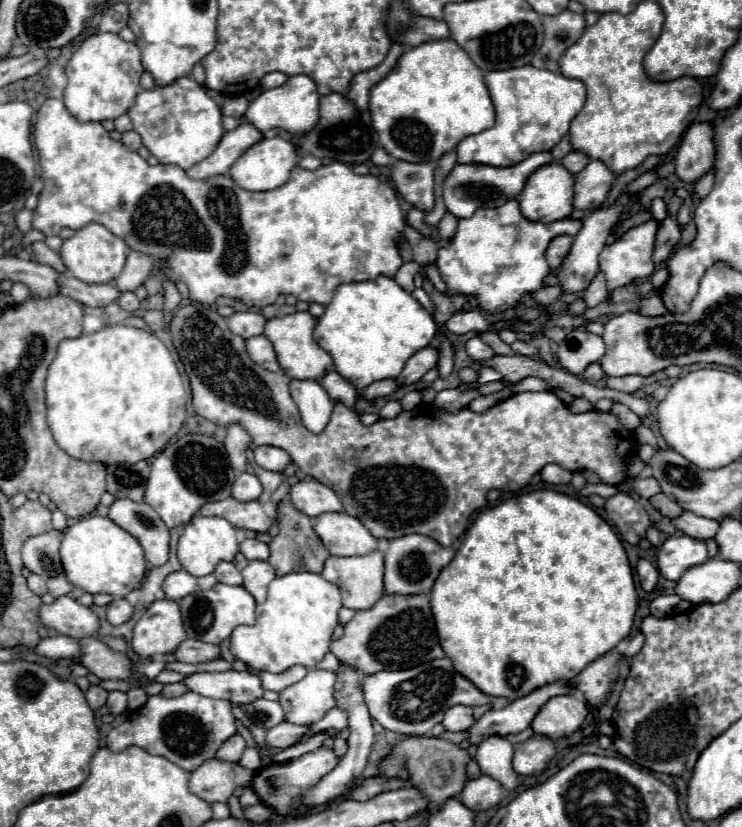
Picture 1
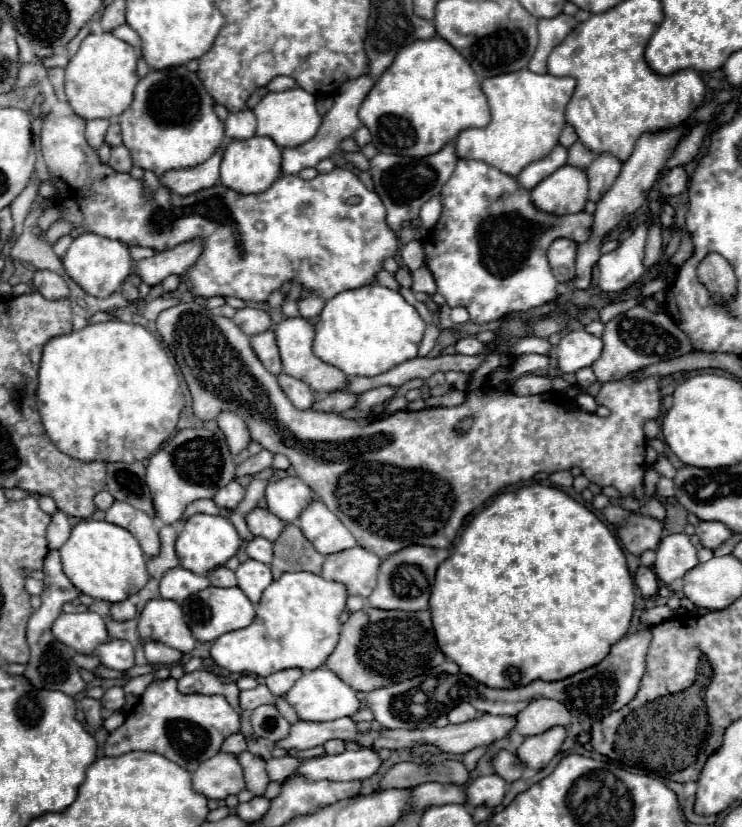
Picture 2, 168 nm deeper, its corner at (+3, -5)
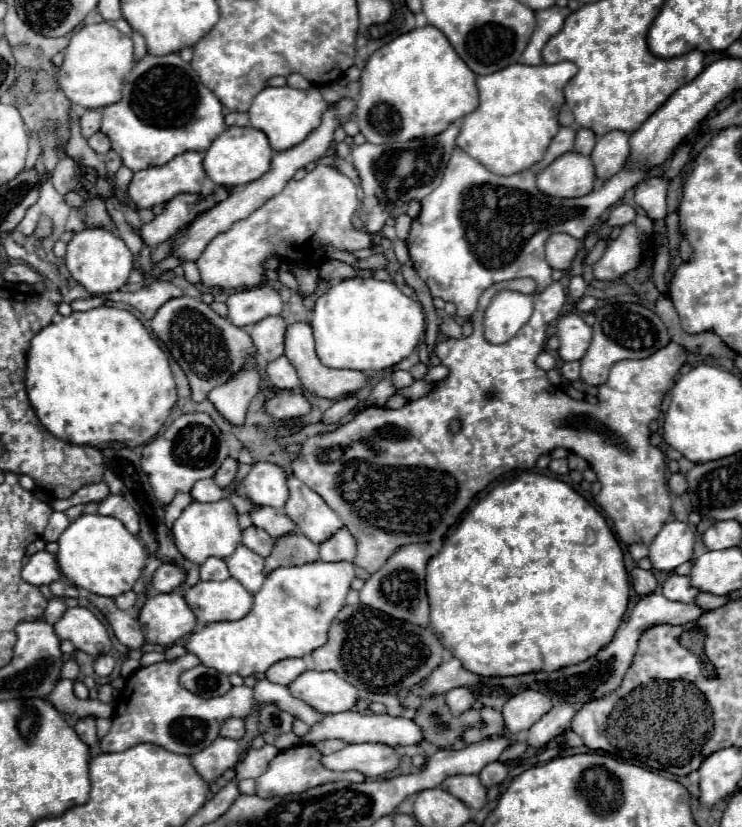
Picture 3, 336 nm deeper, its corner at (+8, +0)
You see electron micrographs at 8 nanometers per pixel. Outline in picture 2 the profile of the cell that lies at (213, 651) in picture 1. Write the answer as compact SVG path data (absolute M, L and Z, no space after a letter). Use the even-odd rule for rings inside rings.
M144 642L144 656L150 664L160 664L160 666L170 666L182 660L182 654L174 648L164 646L162 642Z

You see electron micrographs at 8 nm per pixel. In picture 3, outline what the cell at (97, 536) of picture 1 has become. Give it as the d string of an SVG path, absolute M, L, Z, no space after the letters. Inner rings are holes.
M81 515L57 539L57 561L63 575L77 587L95 595L117 597L131 591L141 577L147 555L135 535L131 535L119 519L103 515Z

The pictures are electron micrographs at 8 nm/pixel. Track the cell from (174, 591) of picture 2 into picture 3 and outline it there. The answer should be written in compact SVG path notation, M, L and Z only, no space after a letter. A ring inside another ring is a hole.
M163 563L153 573L153 589L157 593L171 593L187 579L187 571L183 567L173 567L173 563Z

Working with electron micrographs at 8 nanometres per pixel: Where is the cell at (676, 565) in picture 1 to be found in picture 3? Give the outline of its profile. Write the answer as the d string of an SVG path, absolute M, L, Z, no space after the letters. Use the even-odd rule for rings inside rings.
M671 521L665 523L649 545L649 559L653 569L673 573L681 563L691 561L693 557L695 533L689 523Z

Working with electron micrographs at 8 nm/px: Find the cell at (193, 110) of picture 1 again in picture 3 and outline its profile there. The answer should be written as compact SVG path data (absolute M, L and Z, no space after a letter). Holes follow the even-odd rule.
M169 53L163 57L145 55L141 61L137 61L131 71L129 83L123 89L123 99L103 109L101 123L101 131L111 139L111 149L117 151L117 155L123 159L123 165L131 171L161 167L185 151L207 151L217 135L221 135L221 131L225 129L227 125L223 121L223 105L199 81L199 75L193 71L193 67L185 63L177 53Z

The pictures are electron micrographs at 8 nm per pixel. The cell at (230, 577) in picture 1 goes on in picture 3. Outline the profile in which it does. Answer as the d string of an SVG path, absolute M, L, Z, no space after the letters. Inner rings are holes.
M209 557L203 565L201 565L201 581L225 581L229 579L229 569L225 565L223 559L217 557Z

